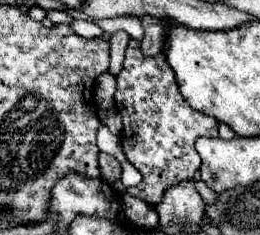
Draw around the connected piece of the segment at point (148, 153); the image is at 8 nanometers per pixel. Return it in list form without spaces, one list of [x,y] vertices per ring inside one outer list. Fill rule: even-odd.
[[[130,40],[128,48],[126,48],[126,58],[122,64],[120,74],[116,76],[116,94],[114,94],[114,102],[116,102],[116,110],[122,116],[124,128],[122,128],[122,146],[124,146],[124,154],[128,158],[128,162],[132,162],[140,174],[142,174],[142,182],[134,188],[128,188],[126,192],[148,202],[150,206],[156,206],[162,200],[162,190],[178,180],[186,180],[186,178],[194,178],[196,170],[200,168],[200,154],[194,148],[196,138],[200,136],[218,136],[218,120],[212,116],[206,116],[198,110],[194,110],[180,94],[178,86],[176,86],[176,78],[174,78],[174,70],[170,68],[170,64],[166,62],[164,54],[158,54],[154,58],[148,58],[140,52],[140,42],[138,40]]]

